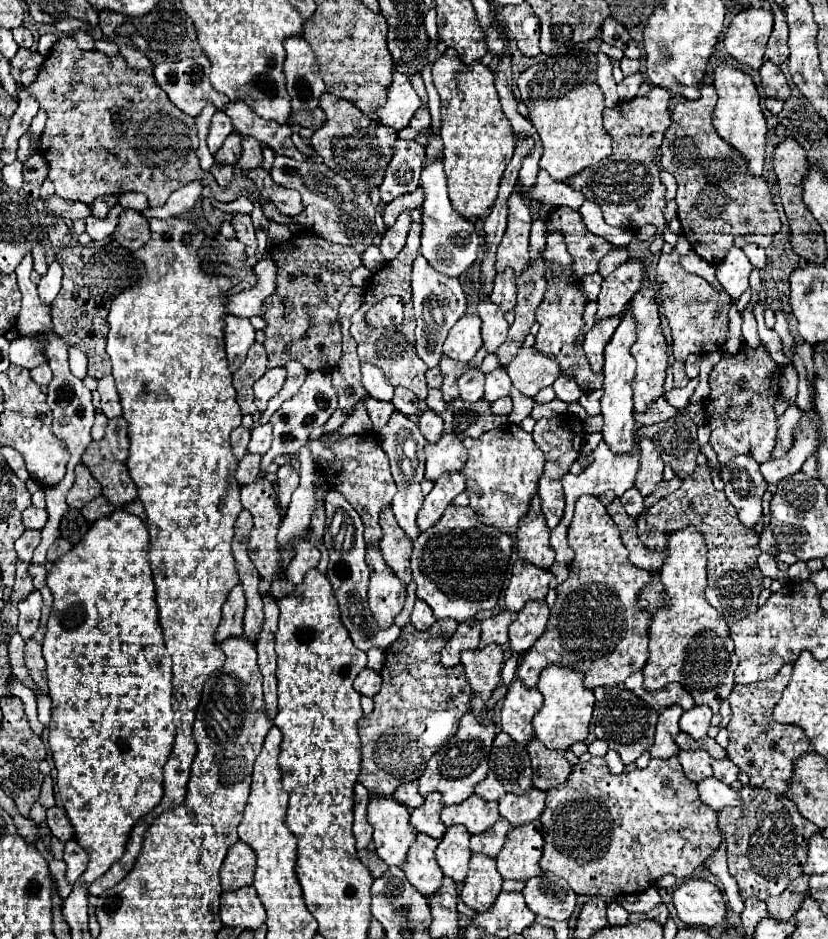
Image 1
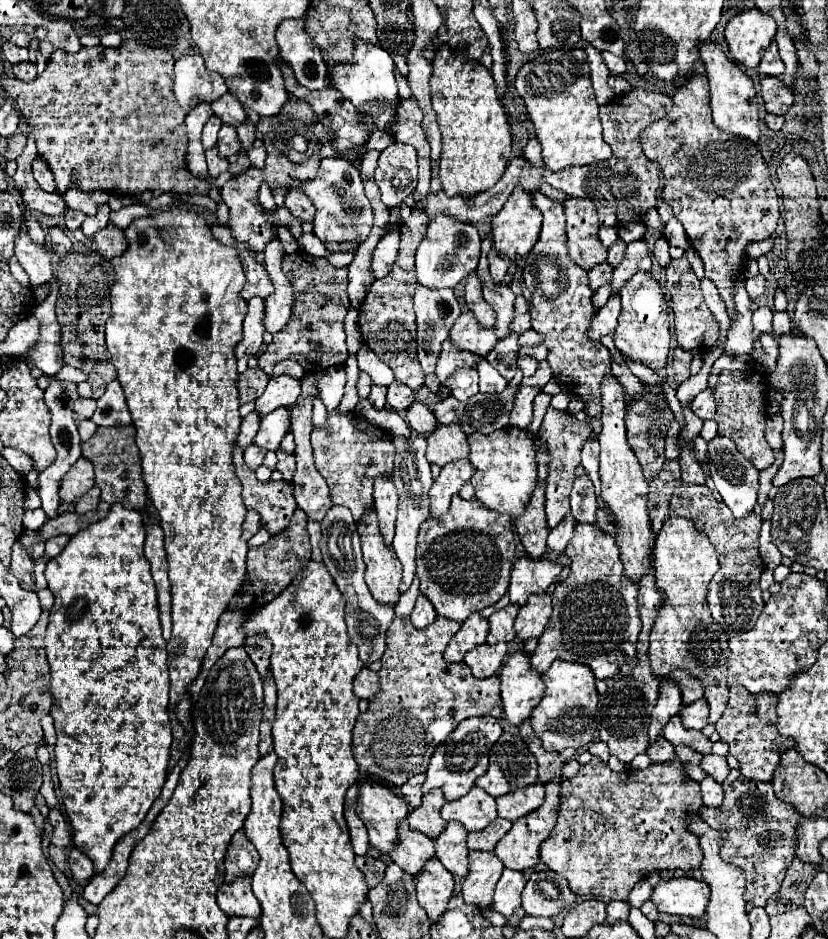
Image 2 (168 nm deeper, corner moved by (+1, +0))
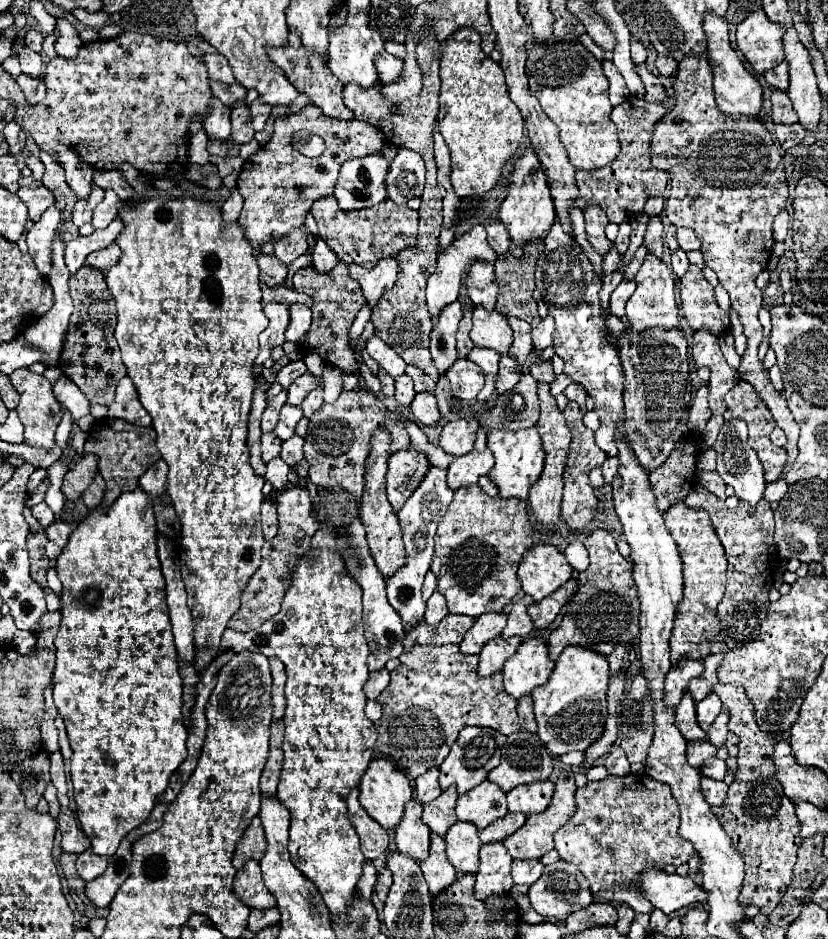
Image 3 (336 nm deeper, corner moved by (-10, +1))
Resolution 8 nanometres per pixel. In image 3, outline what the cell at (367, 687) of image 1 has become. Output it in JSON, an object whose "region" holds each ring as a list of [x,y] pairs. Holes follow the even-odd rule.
{"region":[[[381,668],[381,670],[371,672],[371,676],[369,676],[367,684],[365,684],[367,698],[375,700],[387,688],[387,684],[389,684],[389,670],[387,668]]]}

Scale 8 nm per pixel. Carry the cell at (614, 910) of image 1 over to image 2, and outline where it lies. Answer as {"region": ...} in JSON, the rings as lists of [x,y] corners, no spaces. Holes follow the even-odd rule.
{"region":[[[610,901],[608,903],[608,923],[616,923],[616,921],[626,921],[630,913],[630,905],[624,901]]]}

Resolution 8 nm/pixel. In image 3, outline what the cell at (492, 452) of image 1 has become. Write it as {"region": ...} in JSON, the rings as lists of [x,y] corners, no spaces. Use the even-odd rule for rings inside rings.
{"region":[[[525,428],[525,430],[491,430],[487,436],[487,446],[495,456],[495,466],[487,474],[487,478],[497,486],[501,498],[517,498],[527,500],[527,492],[541,476],[541,468],[545,462],[545,452],[541,446],[541,436],[537,428]]]}

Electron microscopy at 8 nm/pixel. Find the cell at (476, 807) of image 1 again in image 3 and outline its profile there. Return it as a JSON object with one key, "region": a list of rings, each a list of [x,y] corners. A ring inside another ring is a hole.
{"region":[[[485,780],[481,786],[459,796],[455,812],[459,820],[473,822],[479,830],[483,830],[507,814],[505,792],[497,784]]]}

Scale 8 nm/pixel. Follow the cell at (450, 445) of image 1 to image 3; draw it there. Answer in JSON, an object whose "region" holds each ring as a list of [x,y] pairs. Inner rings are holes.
{"region":[[[473,418],[451,420],[443,426],[439,436],[439,446],[453,456],[463,456],[473,450],[475,436],[479,430],[479,422]]]}

